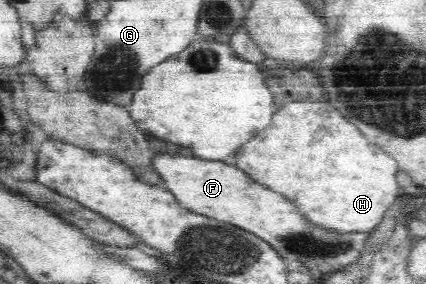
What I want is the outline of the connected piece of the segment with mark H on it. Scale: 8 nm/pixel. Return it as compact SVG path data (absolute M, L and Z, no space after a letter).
M303 99L286 103L273 115L271 125L259 131L251 141L247 141L247 145L241 145L232 160L255 181L293 201L309 226L339 235L372 232L381 223L387 207L399 193L395 180L397 160L388 151L383 151L381 146L369 145L367 137L329 101L312 102Z

